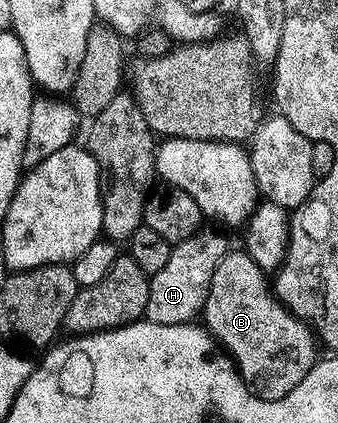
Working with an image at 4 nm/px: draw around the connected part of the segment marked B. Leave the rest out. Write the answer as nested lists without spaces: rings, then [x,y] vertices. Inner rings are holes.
[[[231,250],[215,266],[205,299],[203,324],[212,339],[233,355],[231,360],[242,385],[262,401],[291,394],[319,356],[313,349],[314,335],[274,300],[266,273],[243,250]]]

